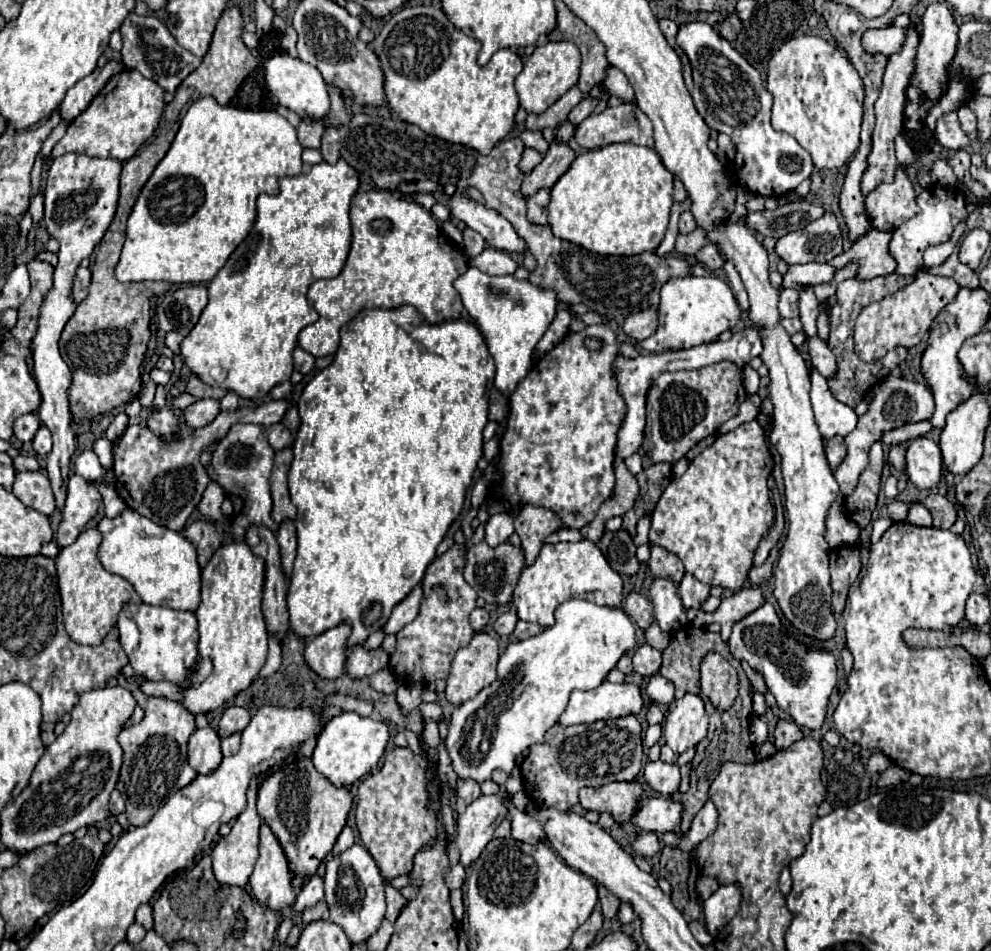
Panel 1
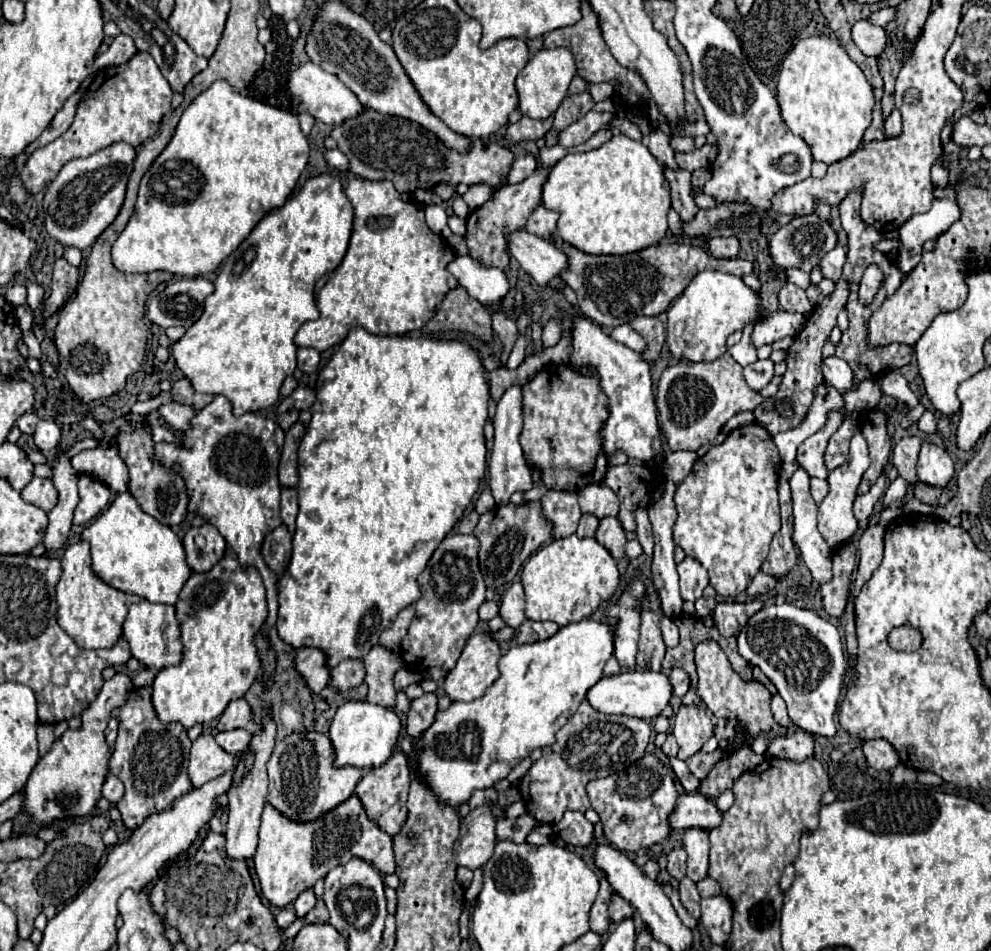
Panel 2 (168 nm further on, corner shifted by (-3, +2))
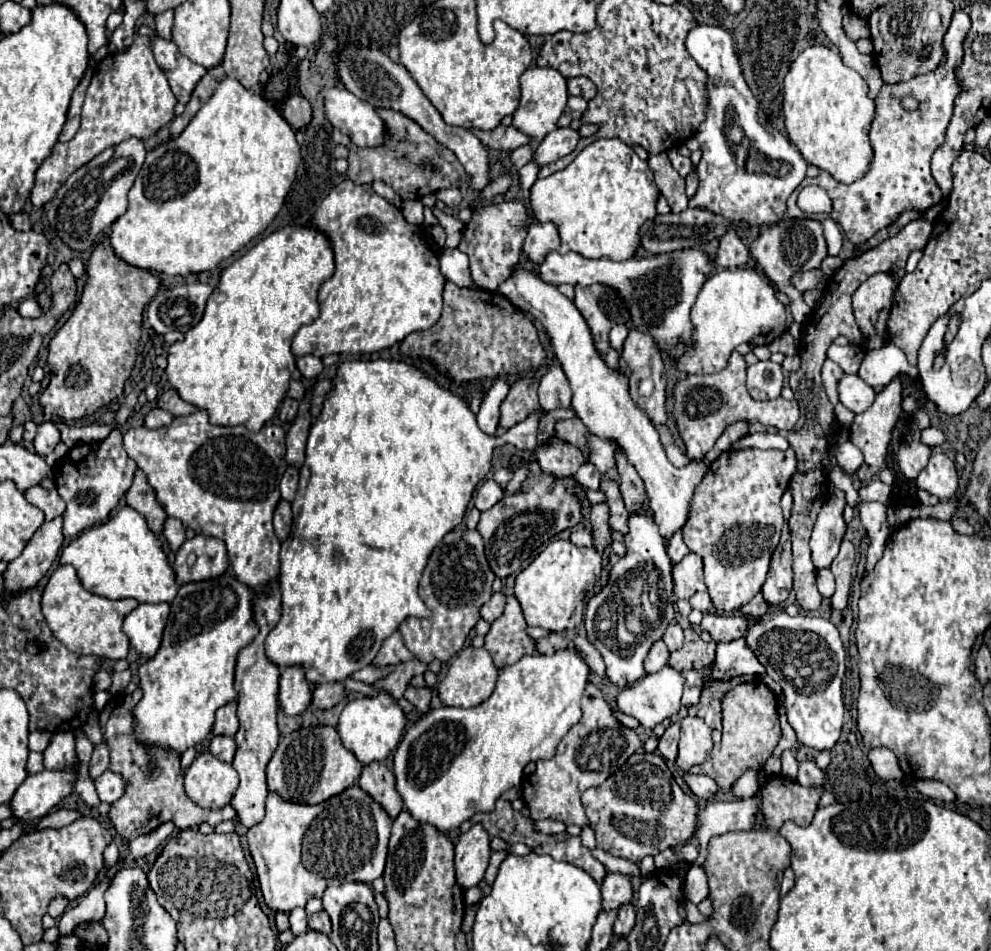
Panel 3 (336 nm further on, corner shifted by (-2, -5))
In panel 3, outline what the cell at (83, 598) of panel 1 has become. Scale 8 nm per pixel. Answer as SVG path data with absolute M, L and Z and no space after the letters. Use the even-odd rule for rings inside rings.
M72 565L58 567L48 579L42 593L42 613L54 633L54 637L78 655L96 655L102 659L126 659L130 643L122 631L124 617L138 607L136 599L106 599L94 593L88 593L76 577Z

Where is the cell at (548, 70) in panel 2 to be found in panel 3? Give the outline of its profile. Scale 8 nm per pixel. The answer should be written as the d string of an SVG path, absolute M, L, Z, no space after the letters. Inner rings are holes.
M530 67L520 77L520 85L522 85L522 97L514 113L512 127L526 133L534 141L542 141L550 131L556 129L556 123L566 107L566 99L568 99L566 79L552 67Z

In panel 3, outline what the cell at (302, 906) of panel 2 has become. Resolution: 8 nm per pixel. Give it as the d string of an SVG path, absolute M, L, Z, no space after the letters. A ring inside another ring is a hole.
M294 909L290 913L290 931L294 935L302 935L308 931L308 917L306 917L306 911L304 909Z

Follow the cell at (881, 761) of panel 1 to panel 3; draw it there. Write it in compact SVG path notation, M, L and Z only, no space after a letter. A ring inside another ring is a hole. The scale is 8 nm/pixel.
M886 747L870 749L868 759L870 759L872 767L874 767L874 773L880 779L902 779L904 777L904 773L902 773L902 769L898 765L898 759L890 749L886 749Z

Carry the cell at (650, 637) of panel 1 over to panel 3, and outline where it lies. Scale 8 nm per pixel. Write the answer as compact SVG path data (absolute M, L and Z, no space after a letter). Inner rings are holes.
M670 625L662 641L668 645L668 649L670 649L670 651L680 649L680 647L682 647L682 643L684 643L684 631L682 631L682 627L680 627L680 625Z

